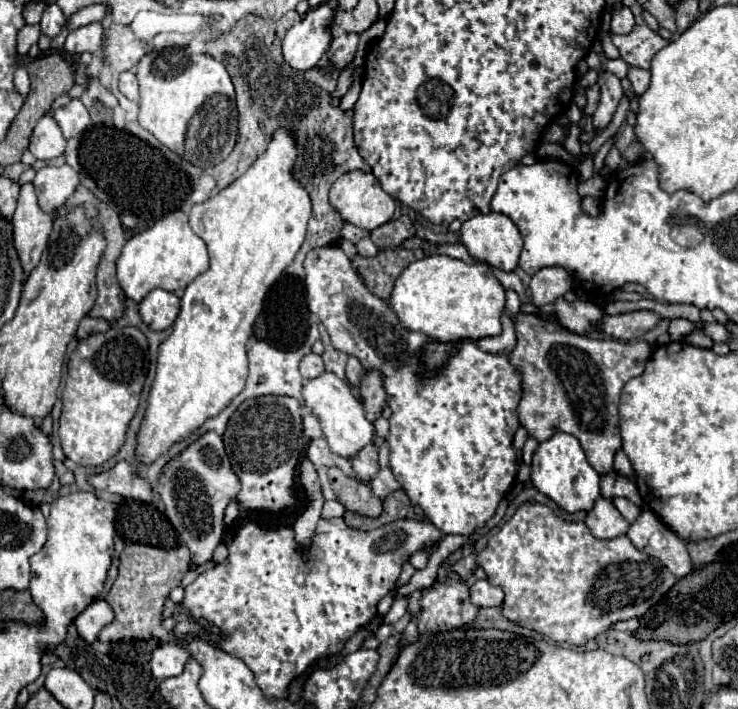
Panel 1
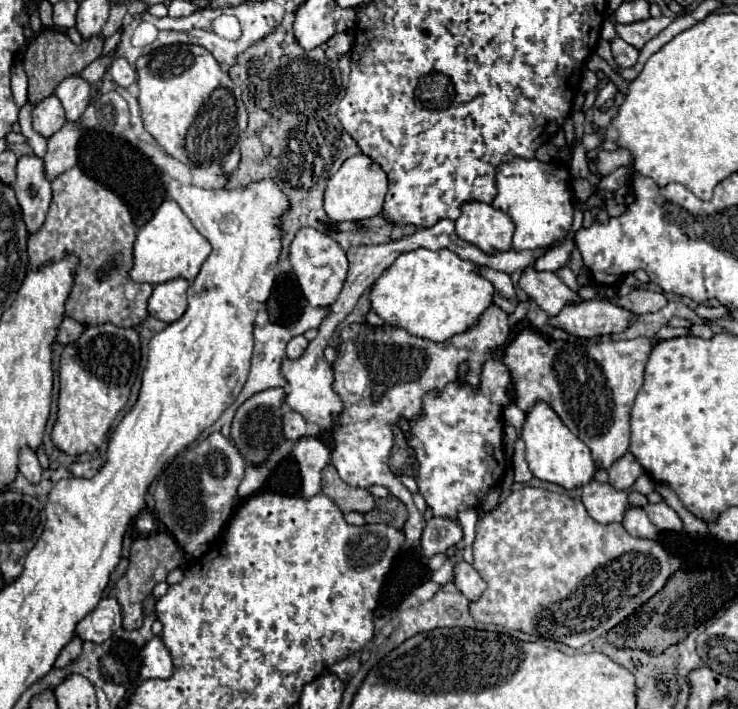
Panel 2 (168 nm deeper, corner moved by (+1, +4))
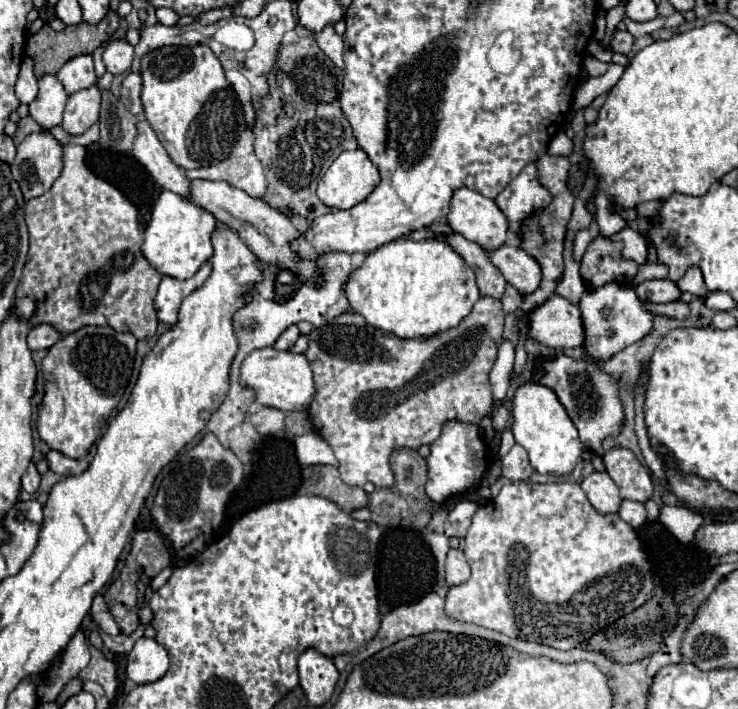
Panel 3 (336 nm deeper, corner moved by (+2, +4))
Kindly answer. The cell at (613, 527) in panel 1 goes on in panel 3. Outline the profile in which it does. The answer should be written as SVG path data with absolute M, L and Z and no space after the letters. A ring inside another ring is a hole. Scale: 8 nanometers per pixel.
M593 472L581 482L583 492L587 494L591 506L599 514L617 514L621 506L621 496L619 488L615 482L609 478L607 472Z

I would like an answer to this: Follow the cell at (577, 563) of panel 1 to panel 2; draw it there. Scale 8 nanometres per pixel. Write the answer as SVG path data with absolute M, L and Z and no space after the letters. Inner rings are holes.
M524 486L514 490L502 504L498 504L492 512L482 514L476 522L476 538L474 538L474 562L472 566L480 572L482 580L486 582L486 590L482 592L482 596L478 600L470 602L470 616L476 622L484 622L484 624L500 624L508 630L520 630L538 638L546 638L546 640L554 640L554 642L562 642L570 648L582 648L586 642L592 642L600 636L604 636L610 628L614 628L616 624L620 624L626 616L630 616L636 608L640 608L644 602L648 602L656 592L660 592L660 588L666 584L666 580L670 578L670 556L668 552L656 542L656 540L648 540L648 538L634 538L626 532L626 528L618 522L612 524L598 524L596 520L590 518L590 514L586 512L584 504L580 498L570 498L564 494L556 494L550 492L546 488L534 488L534 486Z

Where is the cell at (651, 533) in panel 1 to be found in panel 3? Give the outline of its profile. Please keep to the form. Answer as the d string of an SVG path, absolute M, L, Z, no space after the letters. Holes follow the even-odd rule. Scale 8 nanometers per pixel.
M623 500L619 516L637 530L645 524L645 506L641 502L635 502L635 500Z

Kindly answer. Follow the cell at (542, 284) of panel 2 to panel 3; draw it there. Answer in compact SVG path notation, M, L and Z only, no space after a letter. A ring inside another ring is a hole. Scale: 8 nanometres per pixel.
M501 246L489 254L489 260L499 268L505 280L521 294L531 294L541 284L541 266L533 256L527 256L521 248Z

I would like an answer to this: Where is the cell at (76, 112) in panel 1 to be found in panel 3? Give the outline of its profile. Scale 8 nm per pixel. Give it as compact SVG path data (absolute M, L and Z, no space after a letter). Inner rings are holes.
M77 56L77 58L69 60L57 72L57 78L69 96L79 92L79 90L91 88L95 84L95 72L93 72L91 56Z

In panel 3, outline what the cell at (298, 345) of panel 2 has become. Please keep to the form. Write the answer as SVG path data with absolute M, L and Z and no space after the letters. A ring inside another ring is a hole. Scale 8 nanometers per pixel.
M289 326L289 328L279 336L279 340L273 344L273 348L275 348L275 350L291 350L291 348L295 346L297 338L299 338L297 326Z

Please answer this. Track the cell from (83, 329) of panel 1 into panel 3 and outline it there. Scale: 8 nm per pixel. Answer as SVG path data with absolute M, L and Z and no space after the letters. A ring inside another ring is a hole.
M39 324L31 330L29 338L27 338L27 344L31 350L47 350L51 348L63 334L51 326L51 324Z

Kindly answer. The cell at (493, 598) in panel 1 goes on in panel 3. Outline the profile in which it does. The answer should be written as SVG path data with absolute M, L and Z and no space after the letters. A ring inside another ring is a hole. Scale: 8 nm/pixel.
M449 550L447 564L445 564L445 580L447 586L459 586L465 584L471 576L471 568L465 560L465 554L461 550Z

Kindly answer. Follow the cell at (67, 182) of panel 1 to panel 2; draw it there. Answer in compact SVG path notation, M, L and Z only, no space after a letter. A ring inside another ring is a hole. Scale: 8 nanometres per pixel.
M66 122L56 134L52 134L48 142L48 150L44 156L44 168L48 172L48 178L54 180L60 172L66 172L68 168L76 166L76 148L82 134L88 130L82 128L78 122Z

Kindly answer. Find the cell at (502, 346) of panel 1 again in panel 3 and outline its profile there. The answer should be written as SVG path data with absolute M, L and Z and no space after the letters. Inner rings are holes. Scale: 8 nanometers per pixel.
M479 300L473 306L471 314L457 328L445 330L445 332L429 336L429 338L415 338L415 340L397 338L395 334L381 332L379 328L369 326L363 320L363 316L359 316L355 312L345 312L345 314L333 318L333 320L329 320L325 326L319 328L319 332L315 328L309 334L309 350L305 352L305 356L311 362L313 376L315 376L315 388L317 388L317 394L315 394L315 398L309 406L309 414L311 414L315 430L323 436L323 440L327 440L327 444L335 452L335 458L339 460L341 480L349 486L363 486L365 482L373 482L377 488L391 488L391 484L395 482L393 472L389 470L389 456L391 456L393 450L397 450L397 448L419 448L421 444L431 444L441 434L443 422L447 422L451 418L457 418L461 422L481 422L485 416L489 416L493 412L493 394L491 394L491 384L489 384L489 372L495 364L497 348L503 340L503 324L505 324L505 312L503 312L501 302L497 302L497 300Z

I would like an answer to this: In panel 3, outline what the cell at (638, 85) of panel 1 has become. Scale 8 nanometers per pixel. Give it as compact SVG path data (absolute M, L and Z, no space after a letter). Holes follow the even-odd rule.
M615 30L615 36L613 36L613 42L611 42L611 50L613 52L619 52L619 54L629 54L631 52L631 46L633 46L633 36L629 32L621 32L621 30Z

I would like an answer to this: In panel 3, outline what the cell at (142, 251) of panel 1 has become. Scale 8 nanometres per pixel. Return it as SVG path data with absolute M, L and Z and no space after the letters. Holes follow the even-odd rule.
M165 190L161 192L153 208L151 222L145 228L141 252L159 274L173 276L177 280L187 280L213 256L211 232L215 228L215 222L215 216L205 208Z

